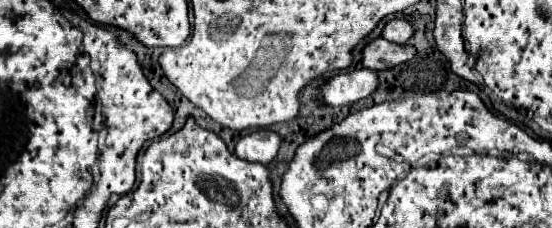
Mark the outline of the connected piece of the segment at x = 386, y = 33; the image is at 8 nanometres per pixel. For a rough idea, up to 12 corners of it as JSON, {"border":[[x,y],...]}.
{"border":[[393,19],[383,29],[391,43],[407,43],[415,33],[405,19]]}

